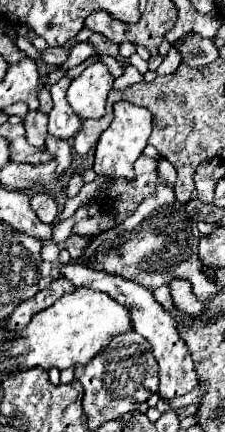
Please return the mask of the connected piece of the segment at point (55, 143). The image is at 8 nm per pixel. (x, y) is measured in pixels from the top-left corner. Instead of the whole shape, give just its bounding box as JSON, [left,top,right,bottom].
[46,135,72,173]

